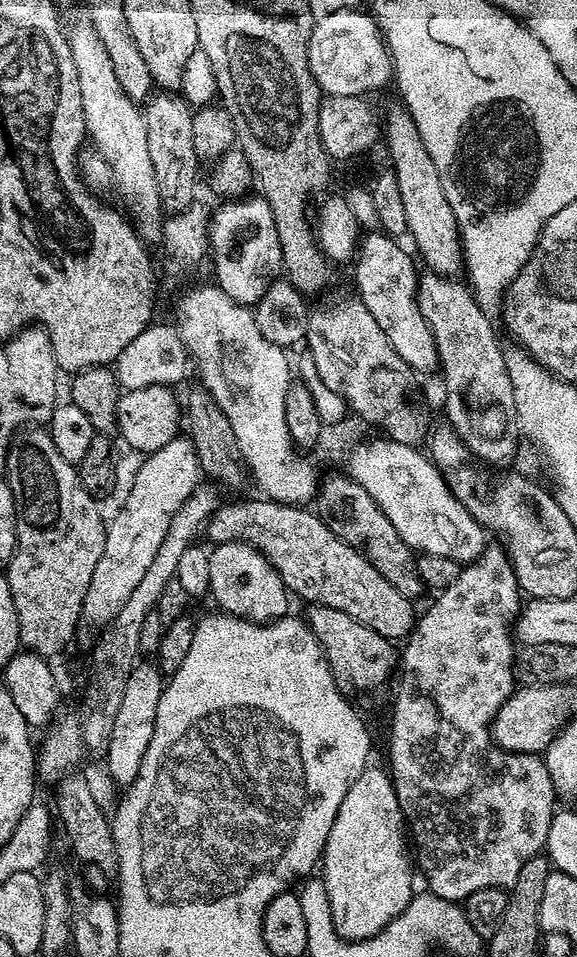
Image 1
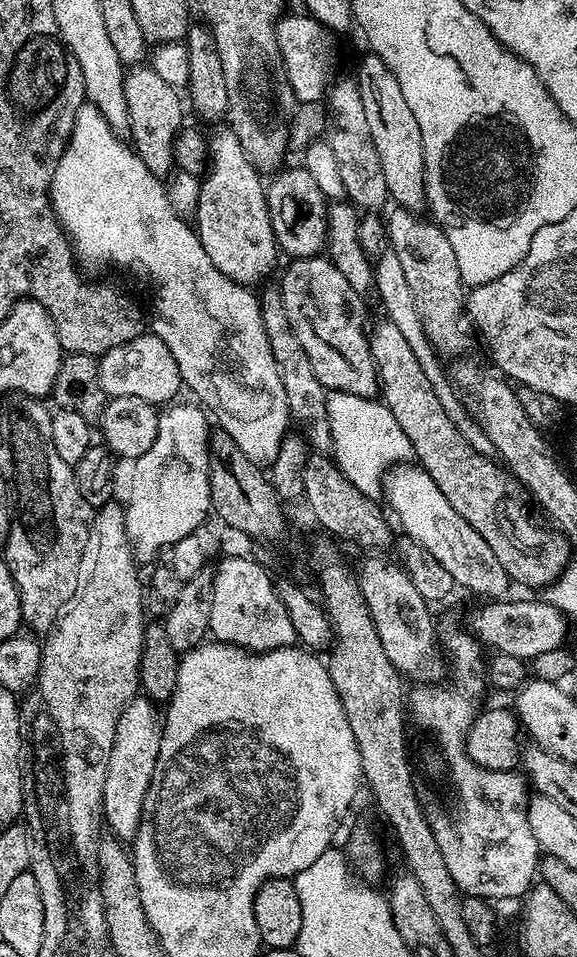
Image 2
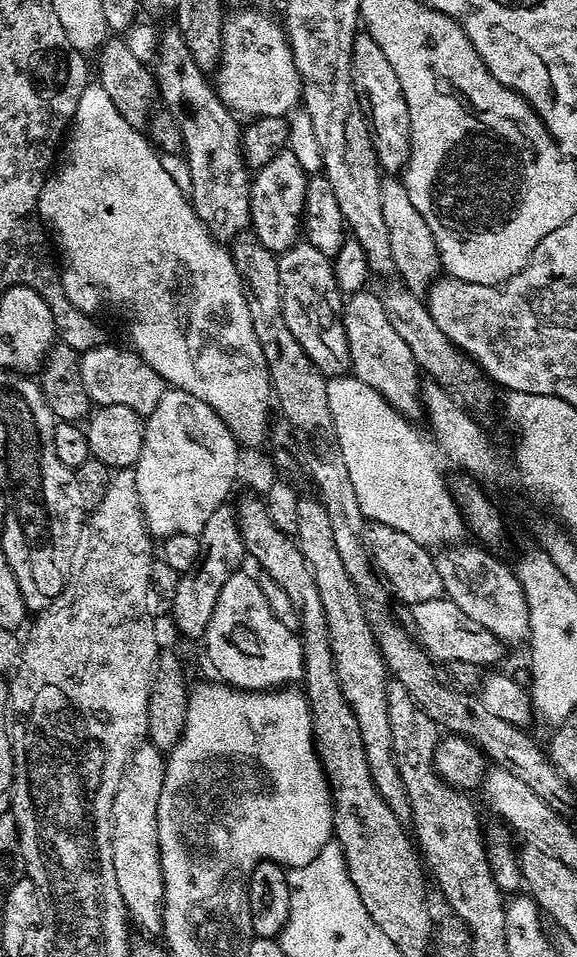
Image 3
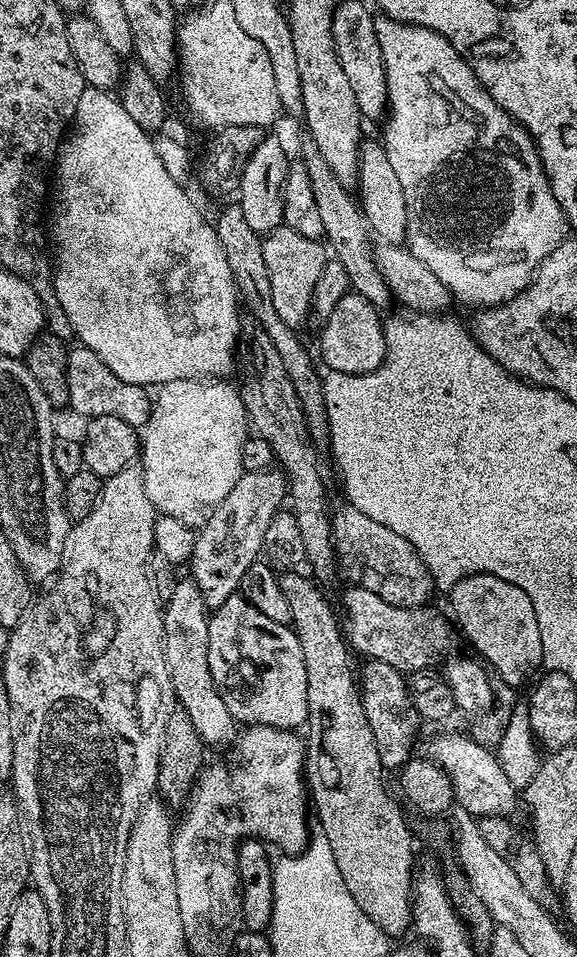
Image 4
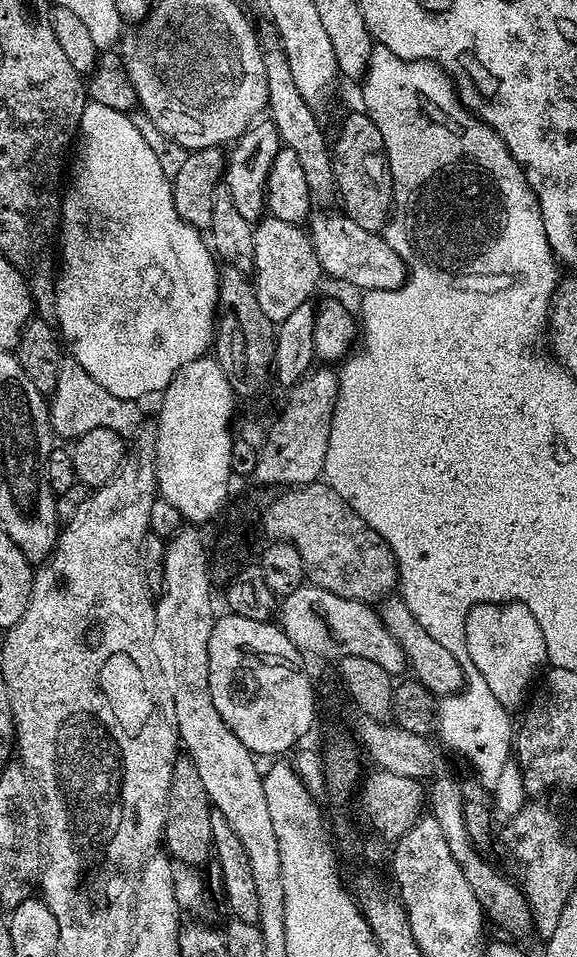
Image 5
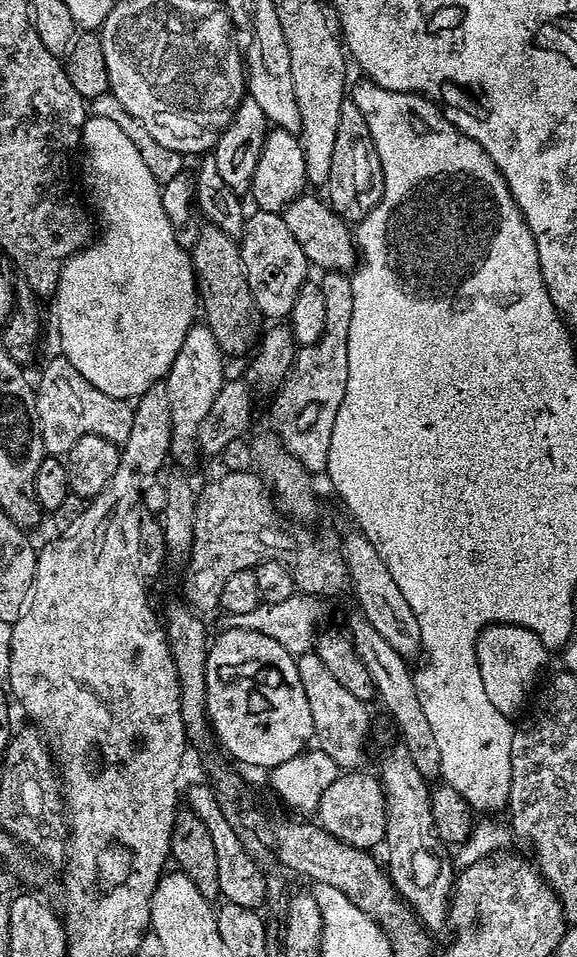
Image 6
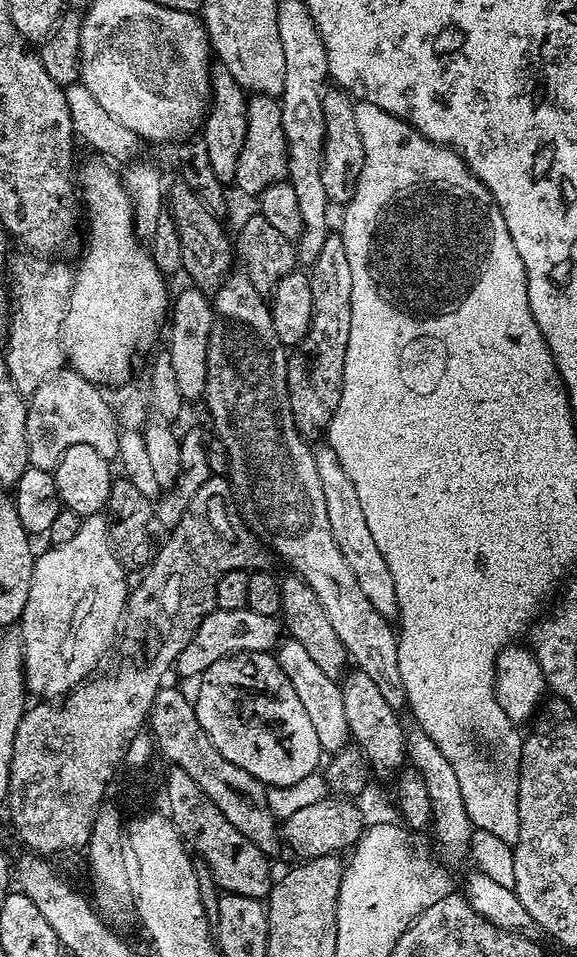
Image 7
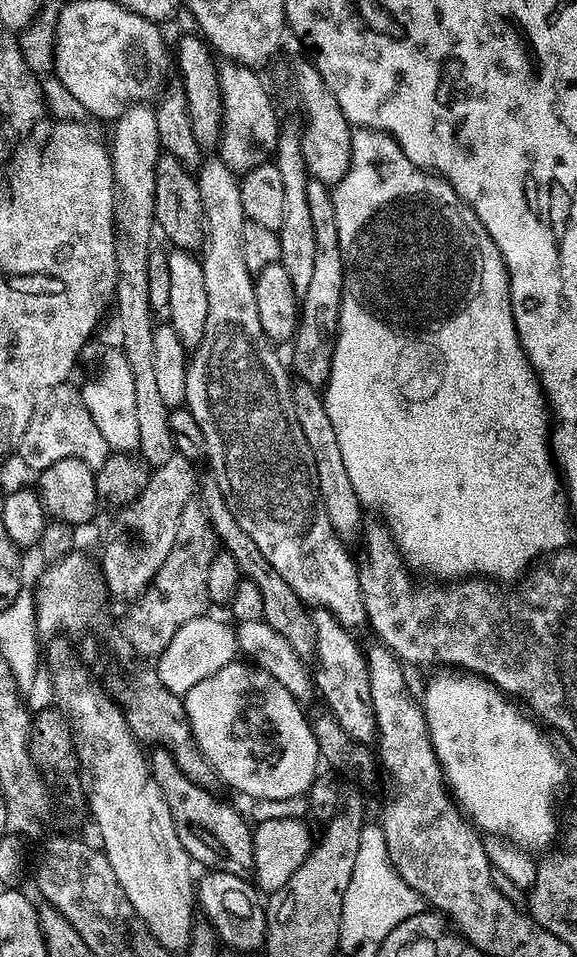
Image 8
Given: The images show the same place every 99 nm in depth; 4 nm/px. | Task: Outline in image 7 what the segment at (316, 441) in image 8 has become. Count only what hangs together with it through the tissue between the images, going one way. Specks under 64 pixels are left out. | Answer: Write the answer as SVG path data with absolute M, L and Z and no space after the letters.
M327 446L317 447L316 465L318 466L318 478L322 481L322 494L326 498L326 515L330 517L330 530L334 534L334 542L338 542L338 550L342 550L342 558L346 558L358 587L370 606L378 610L378 614L392 618L397 615L396 603L398 594L394 590L394 577L386 567L386 558L378 550L370 530L366 527L366 518L362 515L362 506L358 502L358 493L354 491L354 482L350 482L346 470L342 470L342 462L338 462L338 454Z

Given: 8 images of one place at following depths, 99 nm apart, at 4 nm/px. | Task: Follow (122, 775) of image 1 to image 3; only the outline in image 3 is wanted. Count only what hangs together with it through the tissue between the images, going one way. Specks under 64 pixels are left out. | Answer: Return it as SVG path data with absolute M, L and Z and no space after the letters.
M144 742L132 753L124 777L114 794L112 807L112 849L114 850L114 878L118 878L118 890L131 923L141 928L141 933L156 938L164 931L164 879L158 850L158 798L162 794L164 762L166 756L151 742Z

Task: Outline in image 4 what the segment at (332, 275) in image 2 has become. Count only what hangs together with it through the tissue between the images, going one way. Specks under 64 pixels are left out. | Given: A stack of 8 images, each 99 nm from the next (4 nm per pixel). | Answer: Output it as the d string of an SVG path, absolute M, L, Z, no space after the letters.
M283 226L267 233L263 242L262 258L266 258L266 274L270 274L270 298L274 298L274 310L278 310L278 318L282 318L286 326L299 329L300 324L310 320L312 295L324 264L330 259L329 253L320 240L311 240L306 234Z

